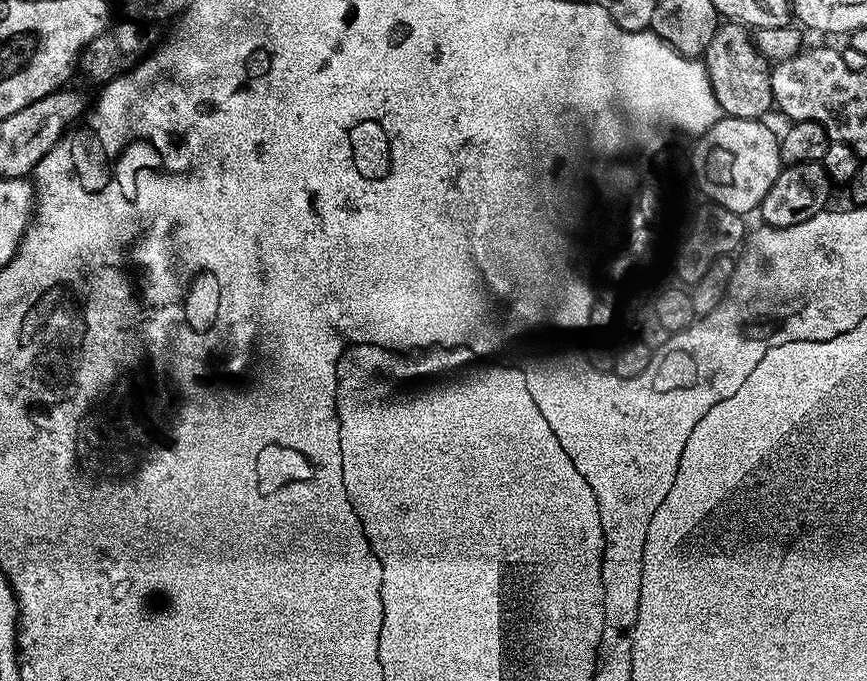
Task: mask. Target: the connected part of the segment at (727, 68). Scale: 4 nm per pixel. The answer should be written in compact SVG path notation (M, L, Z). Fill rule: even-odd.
M721 23L710 46L706 46L703 62L708 67L708 77L724 116L764 120L768 111L773 111L772 68L762 54L758 54L753 33L743 24Z

